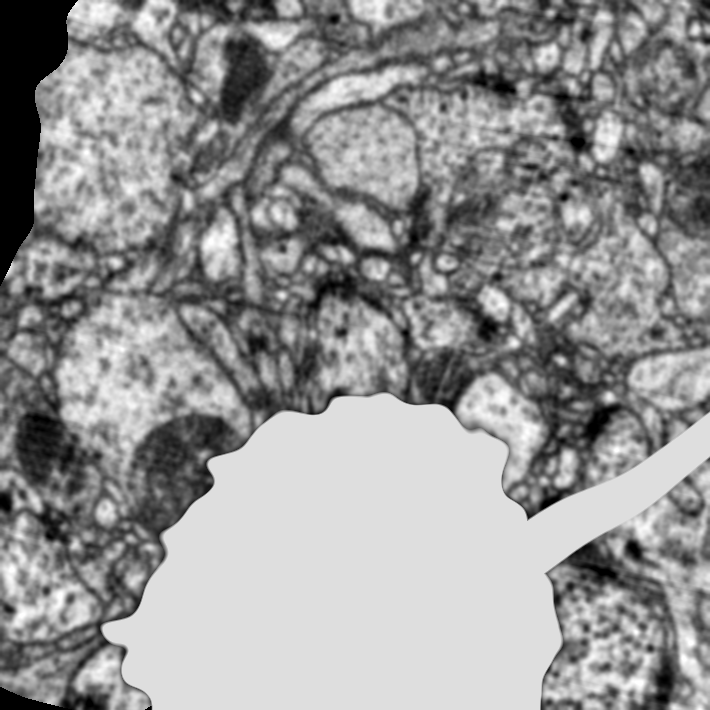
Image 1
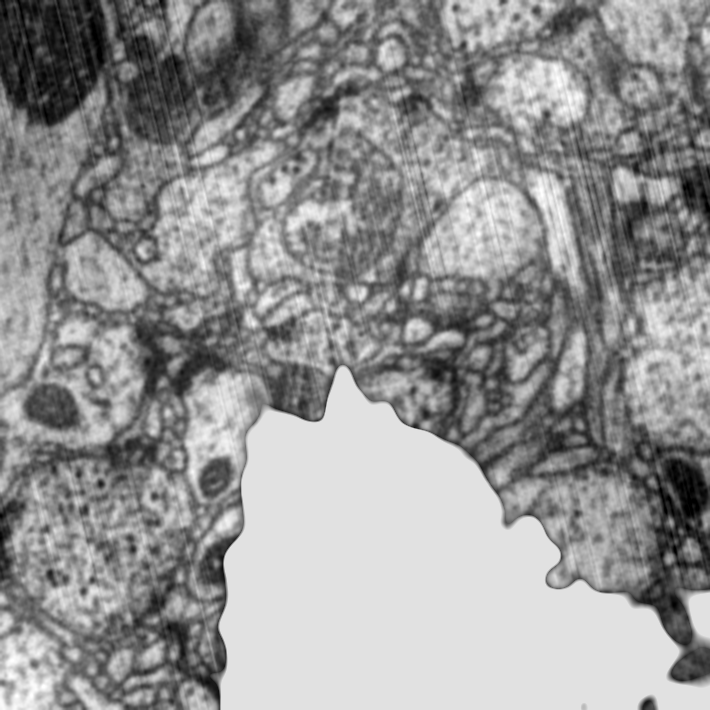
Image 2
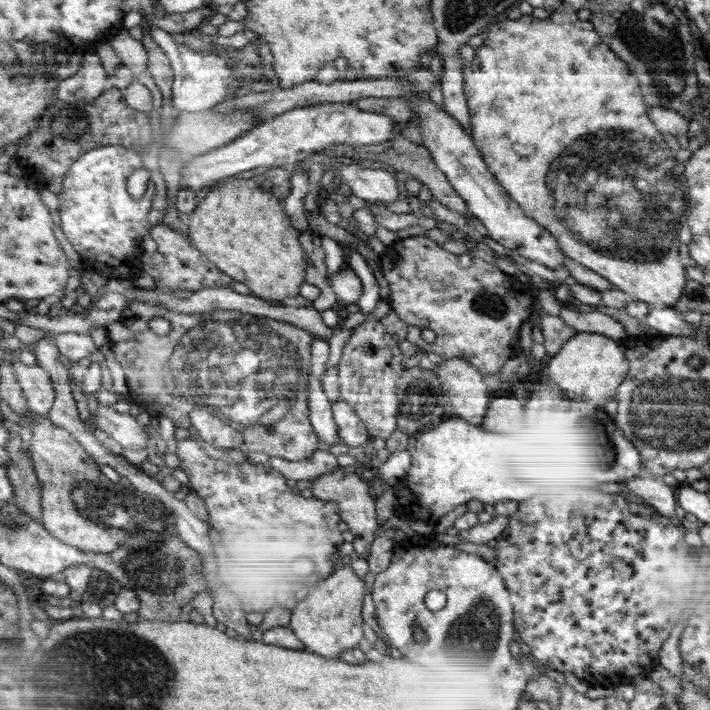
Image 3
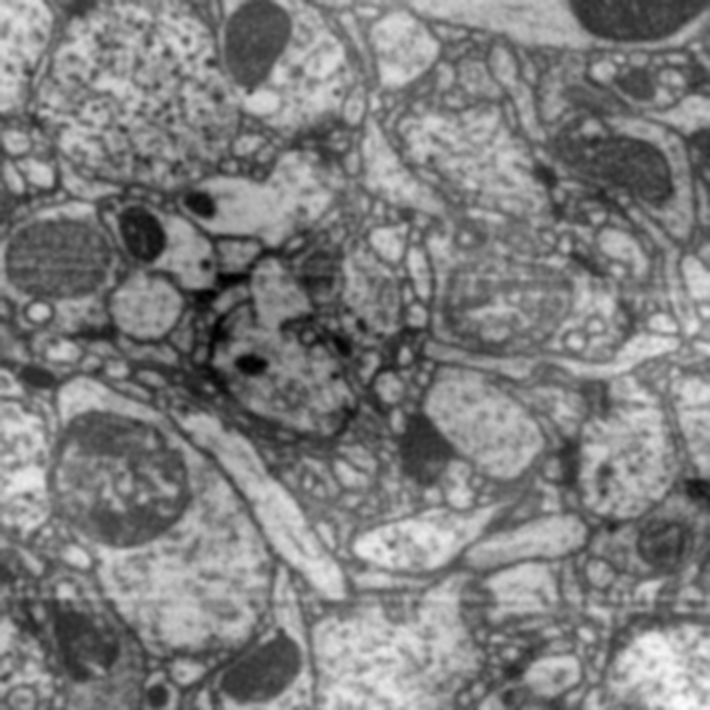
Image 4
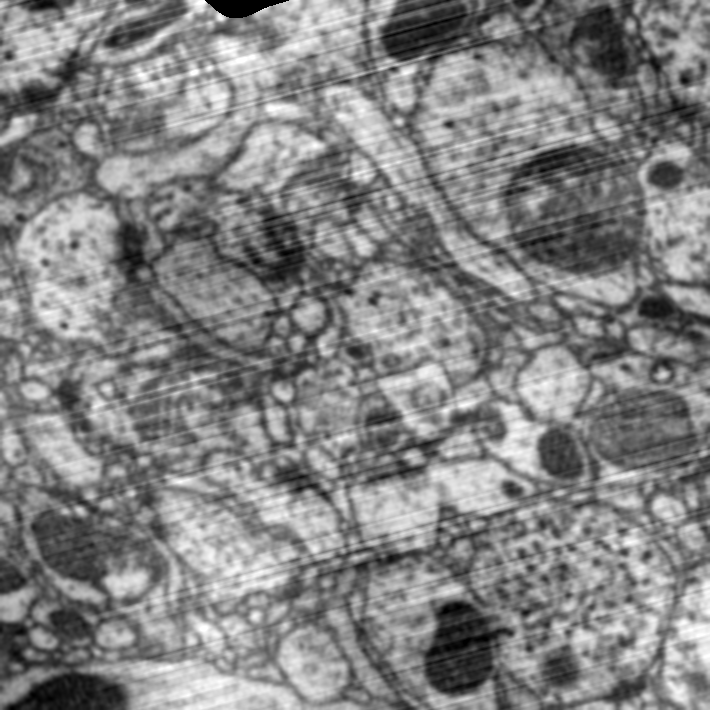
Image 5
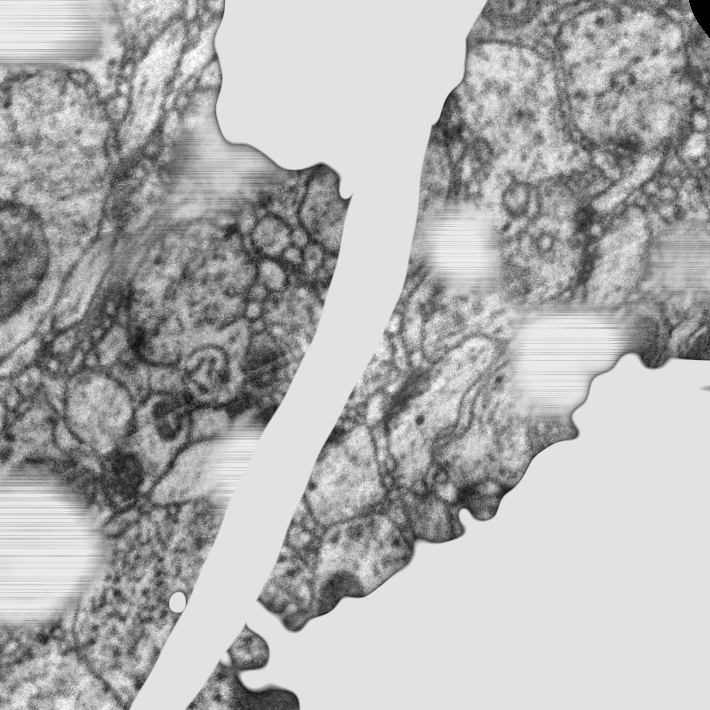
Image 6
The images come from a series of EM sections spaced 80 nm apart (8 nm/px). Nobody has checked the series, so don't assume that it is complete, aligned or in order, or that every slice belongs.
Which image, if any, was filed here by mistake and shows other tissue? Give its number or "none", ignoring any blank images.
none

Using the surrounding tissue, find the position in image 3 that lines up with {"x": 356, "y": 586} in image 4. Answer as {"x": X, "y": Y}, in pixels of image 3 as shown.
{"x": 381, "y": 84}

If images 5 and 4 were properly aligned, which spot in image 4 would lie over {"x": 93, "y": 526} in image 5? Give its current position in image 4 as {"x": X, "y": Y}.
{"x": 614, "y": 187}

